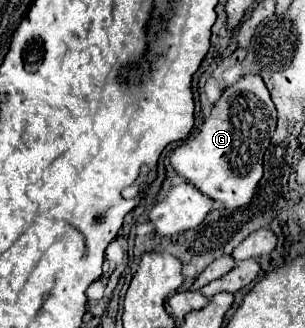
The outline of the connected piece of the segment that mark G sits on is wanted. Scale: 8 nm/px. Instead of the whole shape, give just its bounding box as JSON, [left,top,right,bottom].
[170,75,276,209]

